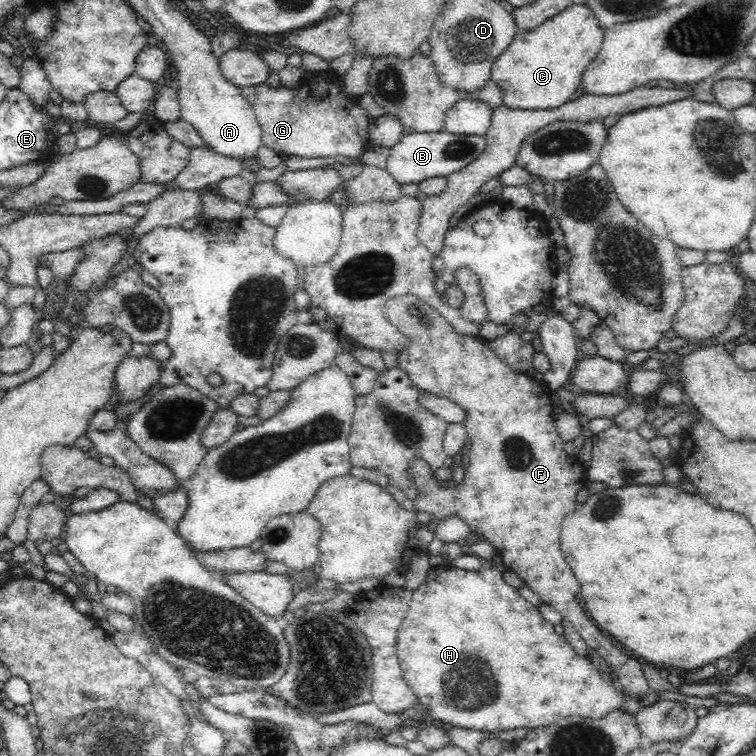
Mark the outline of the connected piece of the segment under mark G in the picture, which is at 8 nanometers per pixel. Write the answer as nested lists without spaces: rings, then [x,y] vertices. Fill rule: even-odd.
[[[306,71],[296,87],[279,84],[272,87],[267,83],[241,88],[241,95],[249,101],[254,109],[257,121],[262,129],[263,146],[276,151],[282,157],[292,155],[305,159],[333,158],[343,156],[352,159],[352,164],[358,166],[358,160],[372,146],[367,136],[367,130],[372,123],[369,113],[359,103],[360,95],[347,94],[343,90],[343,76],[332,71]]]

